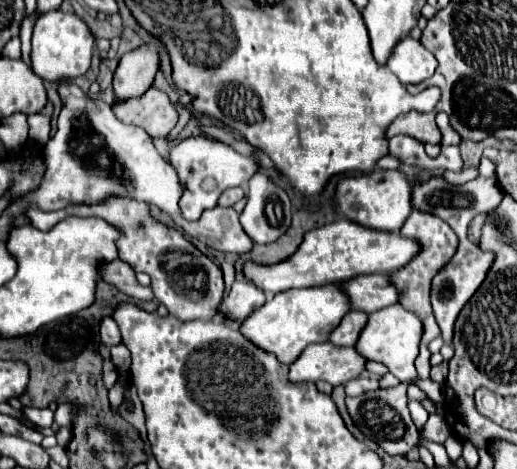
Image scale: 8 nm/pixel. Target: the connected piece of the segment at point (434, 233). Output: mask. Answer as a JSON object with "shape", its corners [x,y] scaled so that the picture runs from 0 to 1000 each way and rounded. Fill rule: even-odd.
{"shape":[[[795,452],[791,465],[783,469],[779,486],[772,490],[776,503],[787,503],[787,507],[799,507],[814,533],[810,542],[791,559],[783,563],[779,571],[772,571],[768,580],[756,580],[749,584],[749,593],[756,593],[756,606],[768,614],[768,627],[772,627],[772,648],[791,661],[791,665],[803,665],[810,674],[810,682],[818,687],[818,721],[814,721],[814,738],[810,738],[810,759],[807,759],[807,797],[810,806],[830,806],[830,763],[834,763],[834,751],[826,742],[826,733],[849,716],[849,695],[838,678],[838,661],[834,661],[834,648],[830,648],[830,614],[834,614],[834,588],[841,588],[841,580],[849,580],[849,571],[857,571],[857,563],[865,563],[865,554],[872,554],[872,546],[880,542],[880,529],[884,529],[884,503],[880,495],[872,490],[868,478],[861,478],[857,469],[849,469],[845,461],[826,461],[826,456],[814,456],[814,452]]]}

